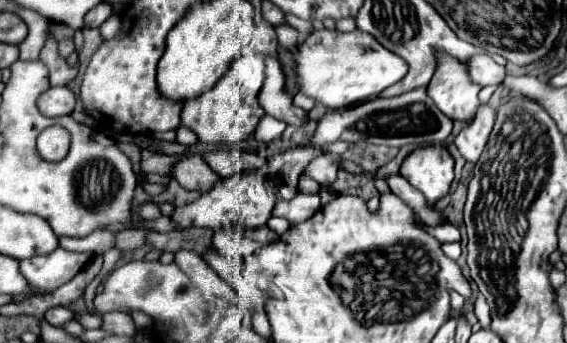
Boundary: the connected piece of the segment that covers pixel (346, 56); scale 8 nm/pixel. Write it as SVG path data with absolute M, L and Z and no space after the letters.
M335 29L313 31L299 45L295 61L299 89L303 89L305 95L313 97L317 103L323 103L329 109L349 107L353 103L377 97L383 89L399 83L409 71L407 63L399 55L385 49L369 33L357 29L351 33L339 33Z

